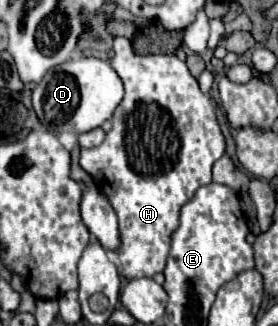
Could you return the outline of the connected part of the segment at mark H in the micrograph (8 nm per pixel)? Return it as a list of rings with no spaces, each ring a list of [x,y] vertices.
[[[114,36],[112,50],[112,68],[124,84],[124,98],[114,110],[112,130],[100,146],[82,150],[80,166],[108,196],[118,216],[122,236],[118,258],[122,262],[122,274],[128,278],[142,278],[164,270],[170,252],[170,236],[174,234],[174,228],[178,228],[178,212],[182,210],[182,204],[192,200],[200,186],[212,182],[212,164],[224,154],[226,142],[210,96],[200,92],[198,82],[190,74],[184,60],[174,54],[140,56],[132,52],[128,38],[122,36]]]

